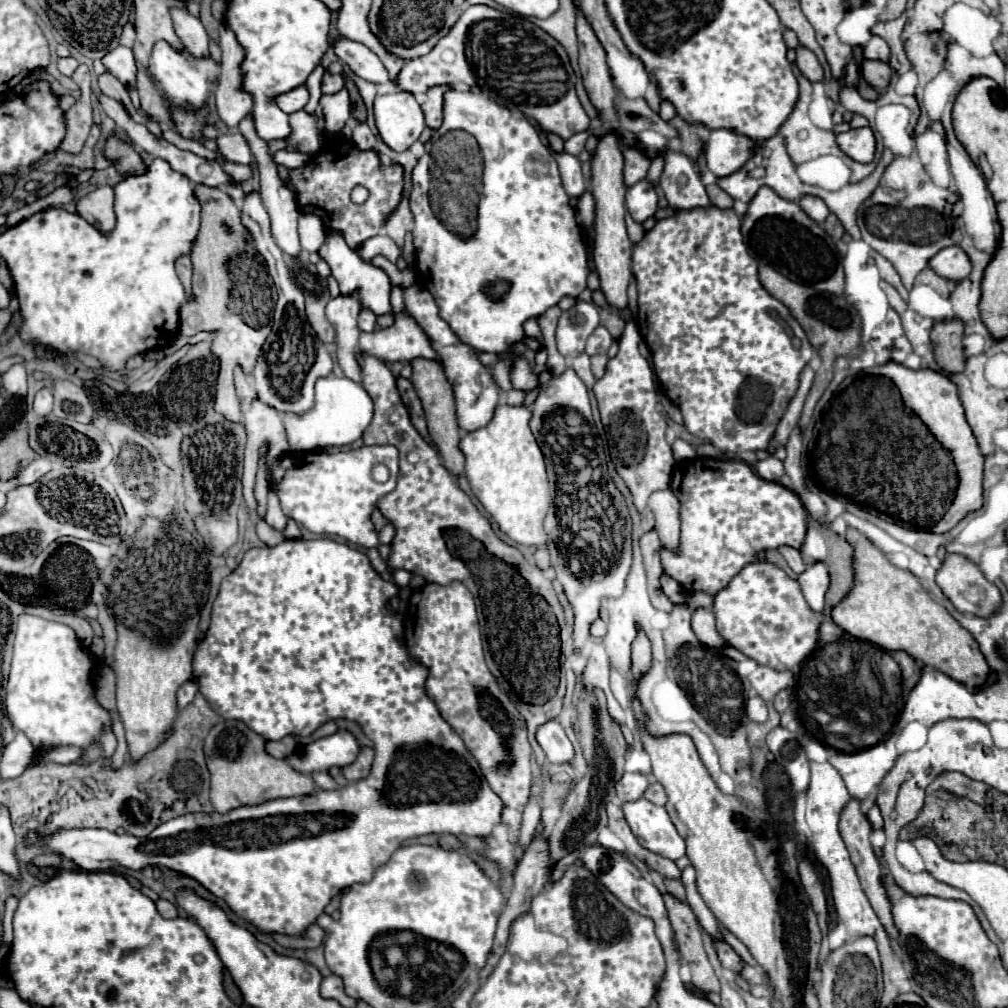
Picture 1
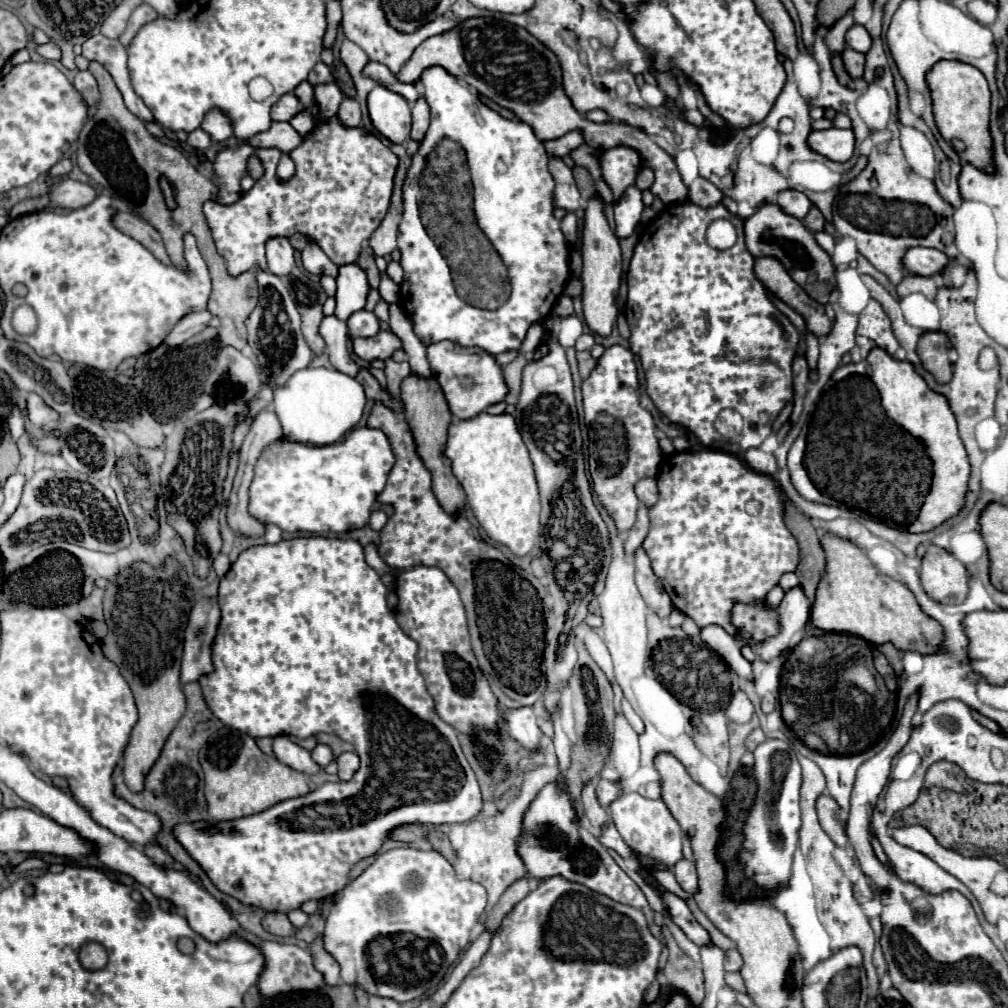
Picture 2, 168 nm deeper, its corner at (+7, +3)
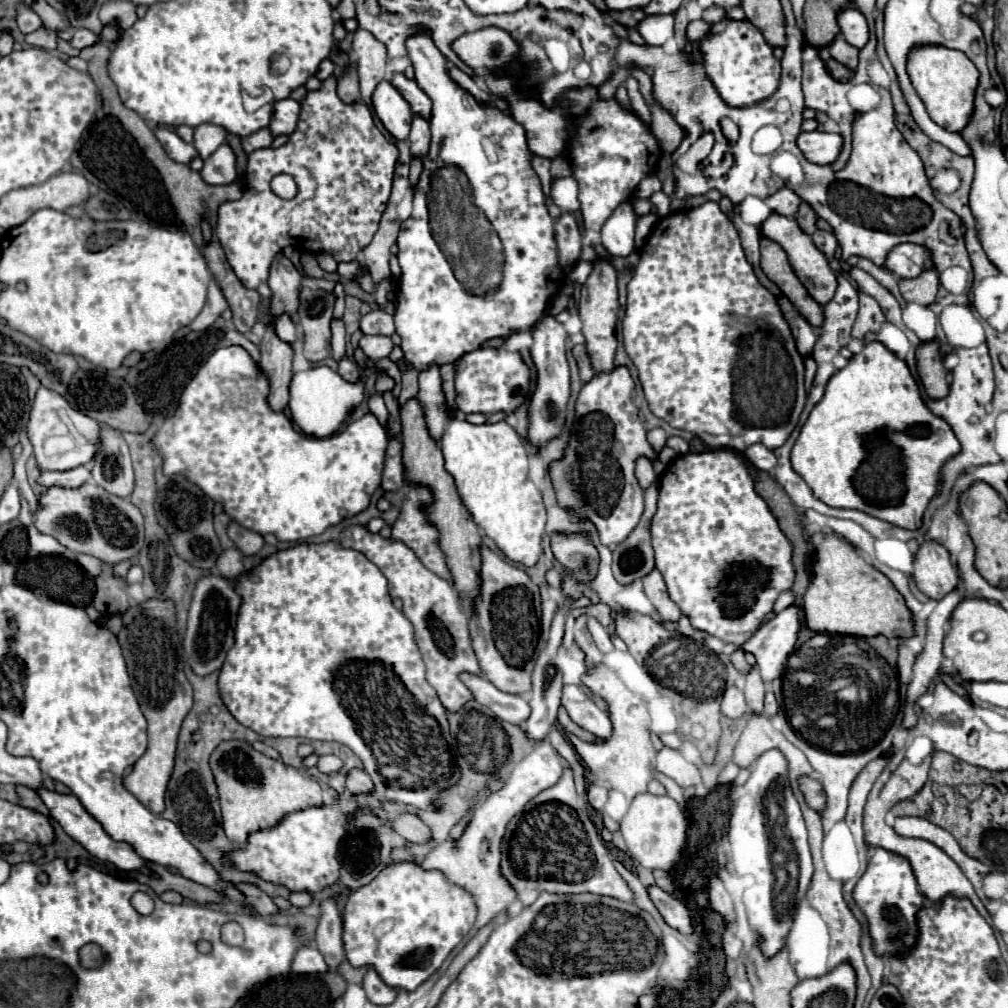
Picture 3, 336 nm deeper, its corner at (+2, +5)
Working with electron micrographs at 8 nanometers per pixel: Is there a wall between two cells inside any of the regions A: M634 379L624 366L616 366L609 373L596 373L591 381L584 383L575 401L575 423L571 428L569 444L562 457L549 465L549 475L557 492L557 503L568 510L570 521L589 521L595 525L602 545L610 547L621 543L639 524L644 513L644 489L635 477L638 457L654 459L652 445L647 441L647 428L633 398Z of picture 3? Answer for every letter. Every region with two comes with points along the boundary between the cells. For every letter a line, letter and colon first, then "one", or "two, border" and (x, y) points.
A: one

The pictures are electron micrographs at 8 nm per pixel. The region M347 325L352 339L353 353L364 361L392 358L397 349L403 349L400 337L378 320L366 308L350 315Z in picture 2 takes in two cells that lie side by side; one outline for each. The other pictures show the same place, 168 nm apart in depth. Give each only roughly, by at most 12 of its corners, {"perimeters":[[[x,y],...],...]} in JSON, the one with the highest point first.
{"perimeters":[[[366,308],[350,315],[352,338],[373,337],[383,323]],[[387,326],[373,337],[354,337],[353,353],[364,361],[392,358],[403,349]]]}

